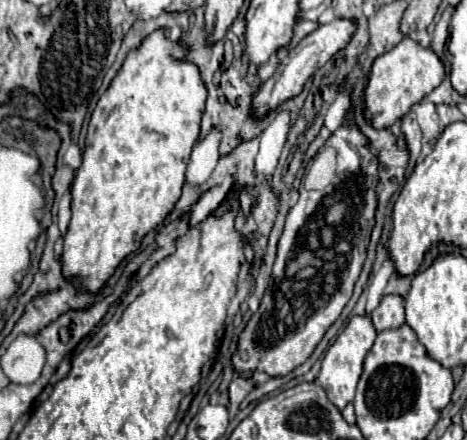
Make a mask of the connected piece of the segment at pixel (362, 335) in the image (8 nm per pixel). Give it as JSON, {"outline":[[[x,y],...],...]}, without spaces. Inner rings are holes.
{"outline":[[[369,314],[351,316],[345,330],[337,336],[337,340],[325,352],[325,358],[321,362],[321,372],[317,376],[317,384],[327,392],[327,398],[339,410],[343,410],[347,406],[347,402],[351,402],[355,396],[355,386],[357,386],[357,380],[363,372],[363,360],[365,360],[369,348],[373,346],[375,336],[377,336],[377,332],[375,332],[375,326],[373,326],[373,320]]]}

